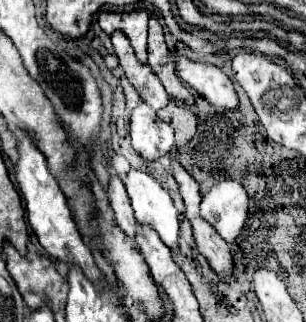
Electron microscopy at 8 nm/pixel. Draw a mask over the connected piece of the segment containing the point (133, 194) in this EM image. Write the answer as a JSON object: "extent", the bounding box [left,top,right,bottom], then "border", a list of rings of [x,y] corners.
{"extent":[124,170,180,254],"border":[[[130,170],[130,174],[124,176],[124,186],[132,200],[138,224],[156,230],[162,242],[172,252],[178,254],[180,252],[178,212],[174,208],[170,192],[156,178],[138,170]]]}

